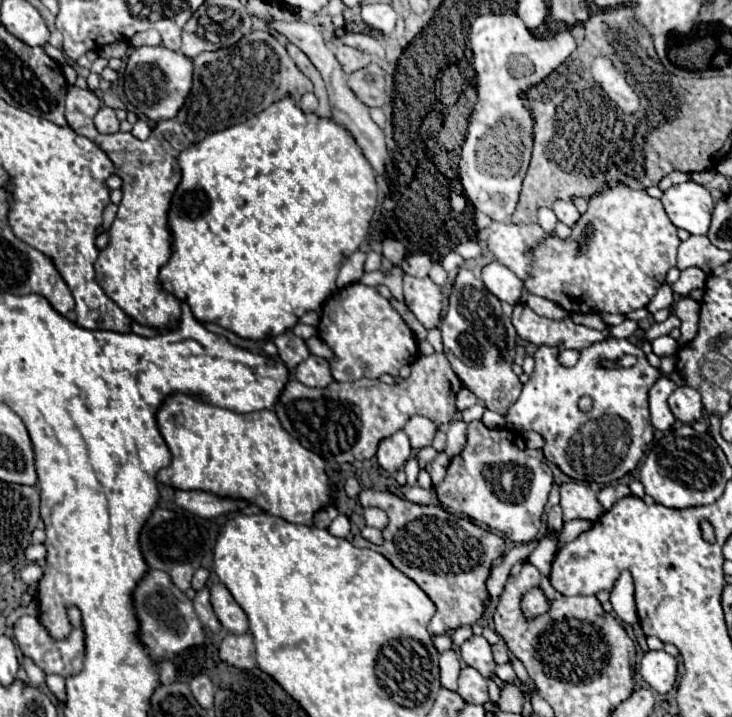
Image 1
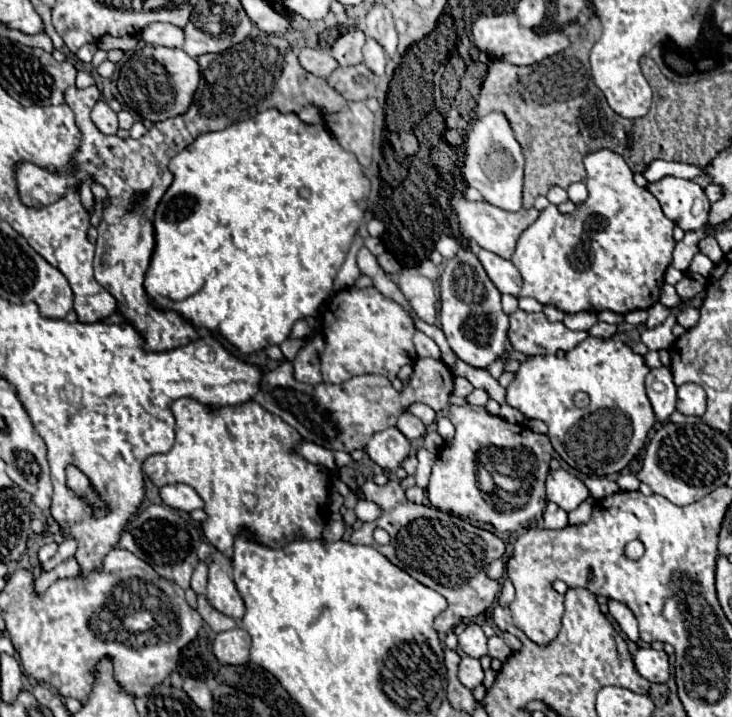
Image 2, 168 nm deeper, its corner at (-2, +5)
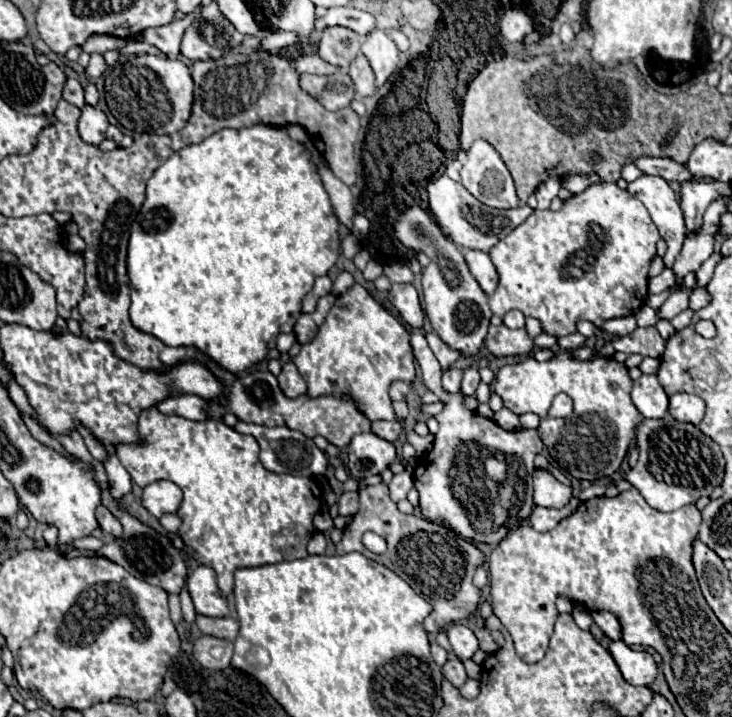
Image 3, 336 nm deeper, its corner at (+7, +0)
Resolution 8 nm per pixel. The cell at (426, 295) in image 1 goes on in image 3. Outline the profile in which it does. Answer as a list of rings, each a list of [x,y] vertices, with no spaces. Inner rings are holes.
[[[392,284],[388,298],[390,298],[390,302],[394,298],[394,302],[392,302],[394,308],[406,320],[406,324],[410,324],[410,328],[422,328],[424,312],[420,308],[418,292],[412,284]]]

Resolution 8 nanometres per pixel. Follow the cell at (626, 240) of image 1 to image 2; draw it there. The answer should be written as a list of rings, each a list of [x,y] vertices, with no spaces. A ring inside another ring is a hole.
[[[597,149],[587,153],[583,163],[587,169],[587,201],[577,205],[569,215],[561,215],[555,205],[545,207],[517,241],[511,261],[523,277],[519,297],[533,297],[543,305],[561,309],[563,313],[599,313],[605,309],[627,313],[635,309],[649,309],[659,301],[663,275],[673,259],[675,225],[663,215],[657,199],[633,181],[633,173],[621,155],[611,149]]]

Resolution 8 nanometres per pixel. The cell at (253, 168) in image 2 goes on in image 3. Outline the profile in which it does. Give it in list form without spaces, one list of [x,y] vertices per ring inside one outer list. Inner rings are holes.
[[[254,124],[240,130],[224,128],[198,144],[190,144],[178,152],[174,152],[148,180],[146,200],[138,218],[132,224],[130,244],[128,244],[128,276],[132,286],[132,304],[130,304],[130,320],[132,324],[160,338],[168,346],[194,346],[206,352],[212,360],[216,360],[222,368],[230,372],[242,372],[248,366],[264,360],[272,348],[276,348],[276,338],[282,332],[292,332],[296,320],[302,314],[302,300],[312,290],[316,276],[324,276],[340,256],[340,236],[338,236],[338,218],[330,204],[330,198],[322,186],[322,178],[318,172],[320,154],[316,150],[308,150],[302,142],[296,142],[288,136],[286,128]]]

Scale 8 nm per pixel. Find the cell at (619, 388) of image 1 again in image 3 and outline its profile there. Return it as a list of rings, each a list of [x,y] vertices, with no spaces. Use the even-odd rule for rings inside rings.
[[[568,350],[556,352],[546,362],[538,362],[530,356],[518,364],[502,366],[492,386],[510,412],[534,412],[540,416],[540,436],[550,456],[562,470],[578,480],[594,482],[614,474],[636,436],[638,424],[644,420],[638,416],[638,408],[634,408],[634,402],[630,400],[632,380],[628,368],[614,358],[594,358],[584,362],[574,358]],[[560,392],[572,398],[574,412],[568,418],[558,418],[548,424],[550,404]]]

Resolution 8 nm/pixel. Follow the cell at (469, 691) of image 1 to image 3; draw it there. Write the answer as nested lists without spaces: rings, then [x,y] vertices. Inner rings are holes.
[[[450,658],[450,660],[442,666],[442,672],[444,672],[444,676],[446,676],[456,688],[460,688],[460,686],[468,680],[466,668],[464,668],[464,664],[462,664],[458,658]]]

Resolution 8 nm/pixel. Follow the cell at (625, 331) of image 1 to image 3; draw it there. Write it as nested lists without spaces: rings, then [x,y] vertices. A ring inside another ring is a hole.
[[[574,332],[574,334],[568,334],[568,336],[558,338],[558,346],[562,350],[576,350],[576,348],[580,348],[584,344],[586,344],[586,336],[582,336],[580,332]]]

